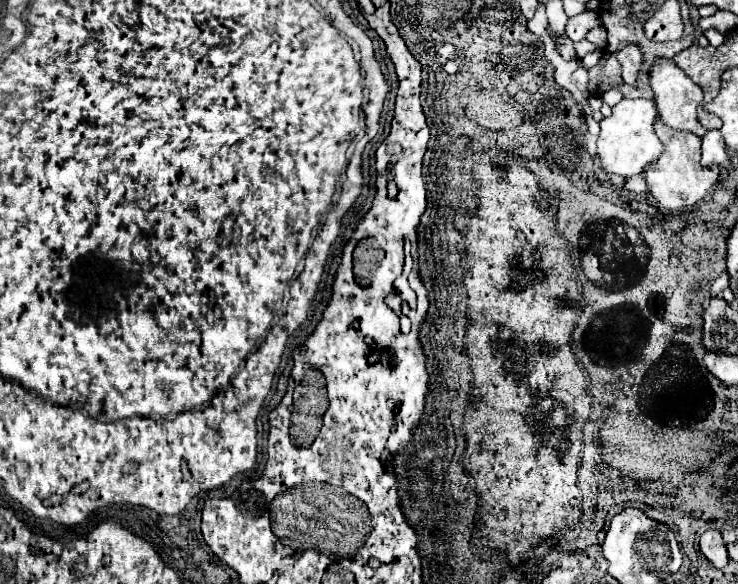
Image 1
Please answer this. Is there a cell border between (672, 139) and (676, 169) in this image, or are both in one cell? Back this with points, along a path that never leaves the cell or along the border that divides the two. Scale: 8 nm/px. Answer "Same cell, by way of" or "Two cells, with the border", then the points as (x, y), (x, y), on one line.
Same cell, by way of (676, 154)

